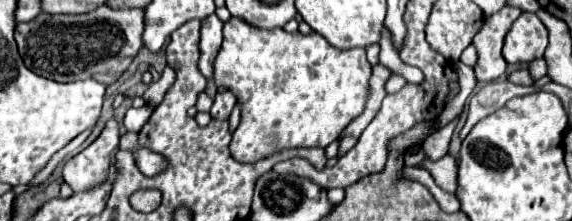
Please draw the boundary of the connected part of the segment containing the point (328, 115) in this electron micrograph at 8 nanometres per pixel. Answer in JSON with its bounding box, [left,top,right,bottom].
[215,18,371,162]

